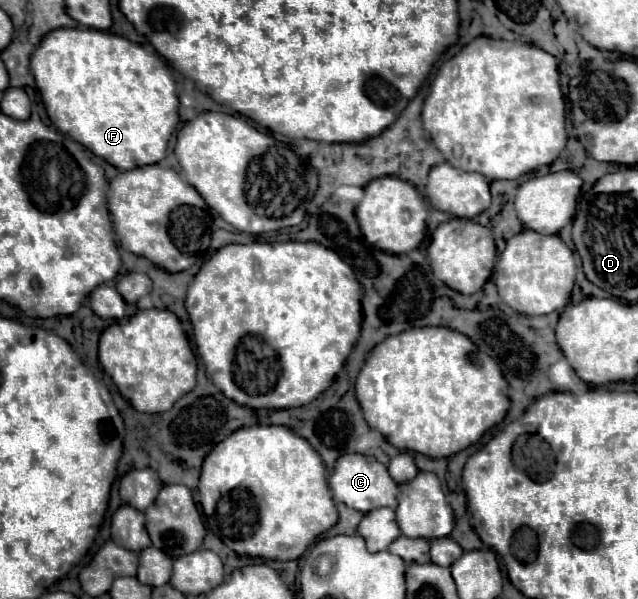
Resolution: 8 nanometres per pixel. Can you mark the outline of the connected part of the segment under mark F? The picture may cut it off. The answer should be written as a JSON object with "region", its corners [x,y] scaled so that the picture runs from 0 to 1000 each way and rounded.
{"region":[[[89,47],[83,53],[77,53],[61,80],[52,87],[49,93],[49,117],[52,117],[52,127],[55,127],[55,137],[58,137],[58,147],[64,154],[64,164],[67,164],[67,174],[71,174],[71,184],[74,184],[74,194],[77,200],[99,220],[99,224],[108,224],[118,237],[124,237],[127,244],[139,247],[146,257],[158,260],[161,267],[168,267],[174,277],[187,280],[187,284],[208,284],[208,280],[218,280],[218,277],[230,277],[230,274],[246,274],[249,267],[259,264],[259,254],[262,254],[262,240],[265,240],[265,230],[281,204],[281,164],[274,157],[274,137],[259,110],[259,104],[252,100],[252,93],[240,90],[240,87],[230,87],[224,77],[193,63],[193,60],[183,60],[183,57],[171,57],[171,53],[158,53],[158,50],[146,50],[146,47],[133,47],[133,50],[124,50],[124,47]]]}

